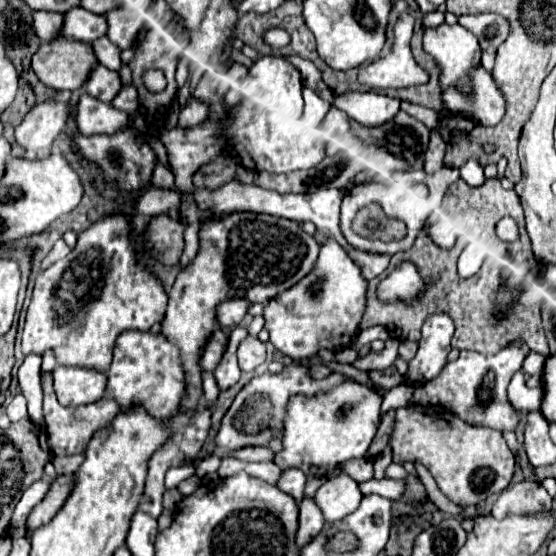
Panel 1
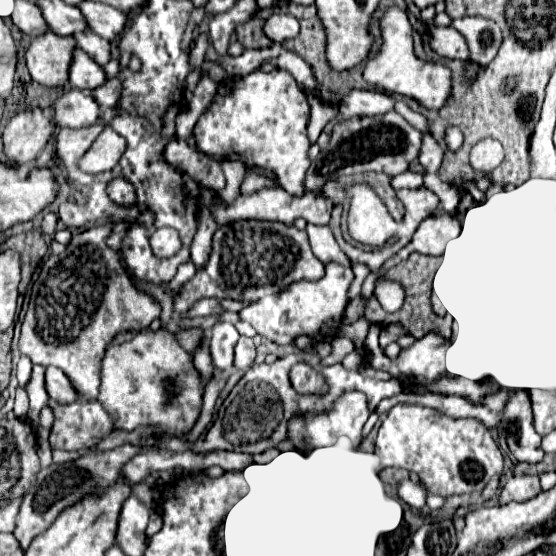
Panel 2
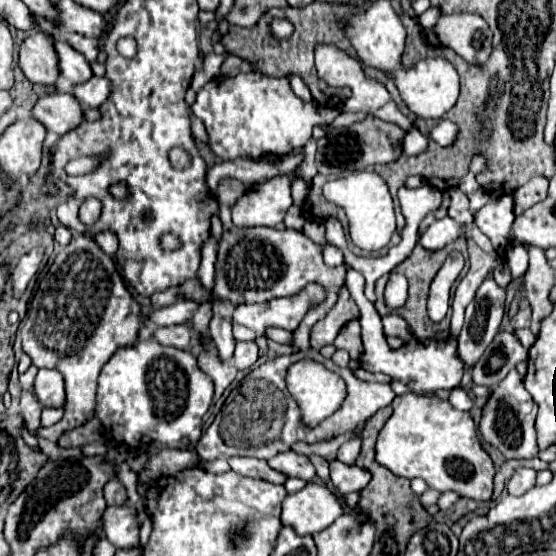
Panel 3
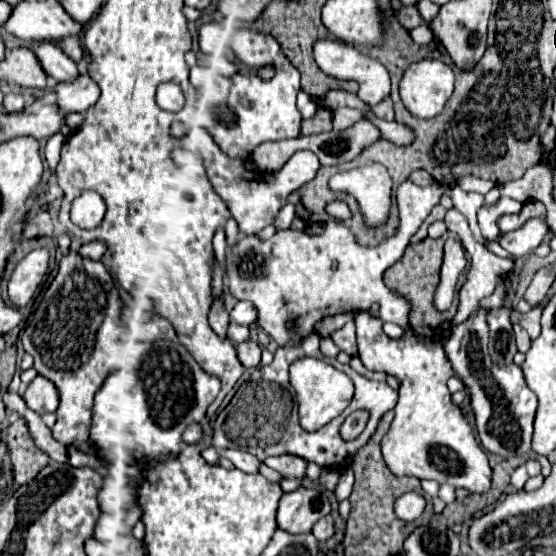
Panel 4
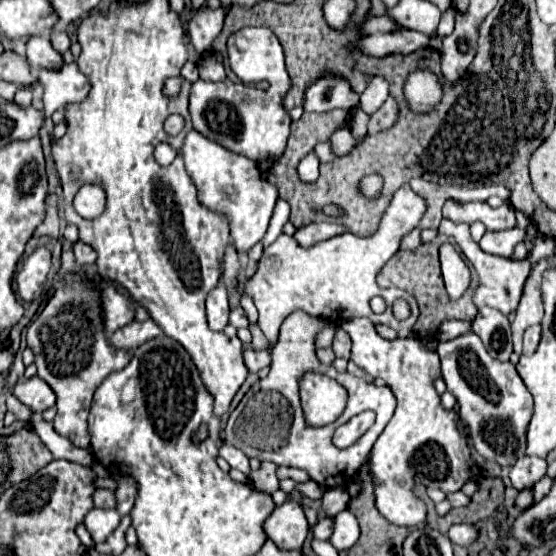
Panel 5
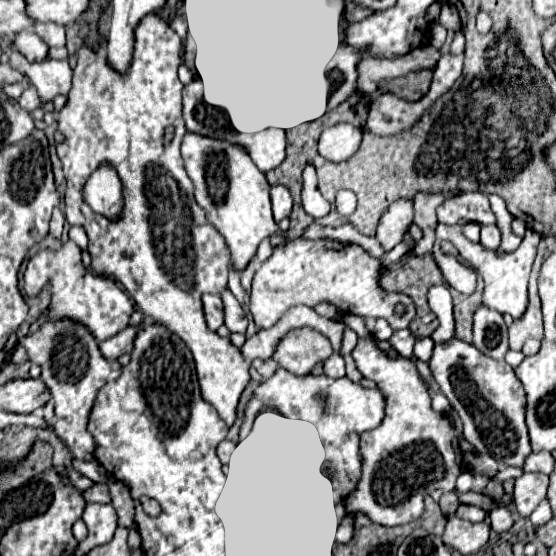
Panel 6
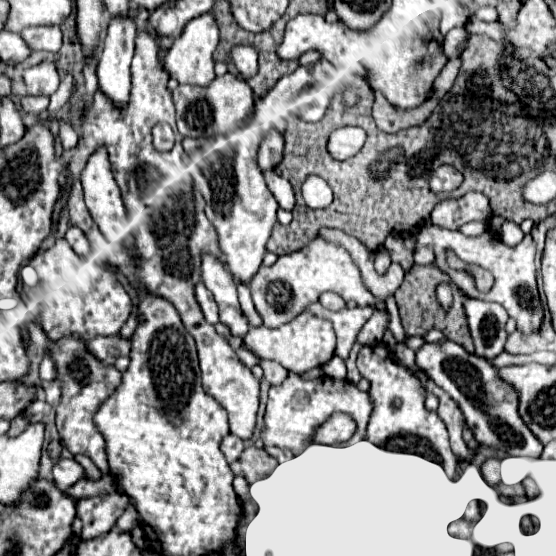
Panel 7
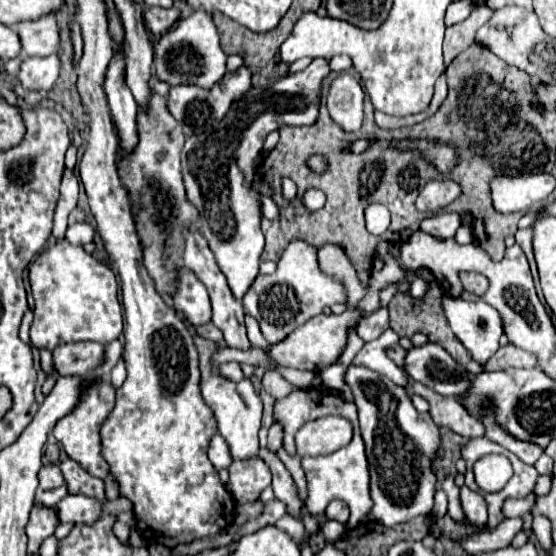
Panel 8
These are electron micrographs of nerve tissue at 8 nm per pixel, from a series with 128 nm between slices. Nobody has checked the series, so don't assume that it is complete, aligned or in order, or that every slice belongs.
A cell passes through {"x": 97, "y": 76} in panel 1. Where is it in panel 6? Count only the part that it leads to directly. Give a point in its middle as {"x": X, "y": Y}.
{"x": 30, "y": 44}

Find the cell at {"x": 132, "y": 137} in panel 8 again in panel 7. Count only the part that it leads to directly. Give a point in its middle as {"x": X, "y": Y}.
{"x": 114, "y": 70}

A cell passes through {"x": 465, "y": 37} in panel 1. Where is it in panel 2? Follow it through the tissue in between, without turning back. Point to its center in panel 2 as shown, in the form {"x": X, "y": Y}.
{"x": 446, "y": 41}

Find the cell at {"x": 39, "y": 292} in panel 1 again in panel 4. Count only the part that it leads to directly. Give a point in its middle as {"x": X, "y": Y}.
{"x": 79, "y": 324}

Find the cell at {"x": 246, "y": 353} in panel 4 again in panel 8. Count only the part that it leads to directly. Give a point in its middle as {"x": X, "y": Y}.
{"x": 275, "y": 384}

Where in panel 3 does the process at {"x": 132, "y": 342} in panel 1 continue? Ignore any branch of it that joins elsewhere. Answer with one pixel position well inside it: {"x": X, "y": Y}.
{"x": 147, "y": 393}

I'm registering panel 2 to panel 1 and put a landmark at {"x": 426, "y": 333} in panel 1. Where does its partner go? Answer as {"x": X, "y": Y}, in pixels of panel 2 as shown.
{"x": 423, "y": 330}

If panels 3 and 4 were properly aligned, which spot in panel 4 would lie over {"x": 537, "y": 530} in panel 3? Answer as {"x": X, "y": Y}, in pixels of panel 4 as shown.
{"x": 538, "y": 526}

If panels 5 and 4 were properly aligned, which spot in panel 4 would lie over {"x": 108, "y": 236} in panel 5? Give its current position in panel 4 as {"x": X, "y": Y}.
{"x": 107, "y": 240}

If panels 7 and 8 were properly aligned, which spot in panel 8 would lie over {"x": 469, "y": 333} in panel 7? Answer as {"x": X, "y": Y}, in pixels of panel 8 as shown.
{"x": 465, "y": 336}

